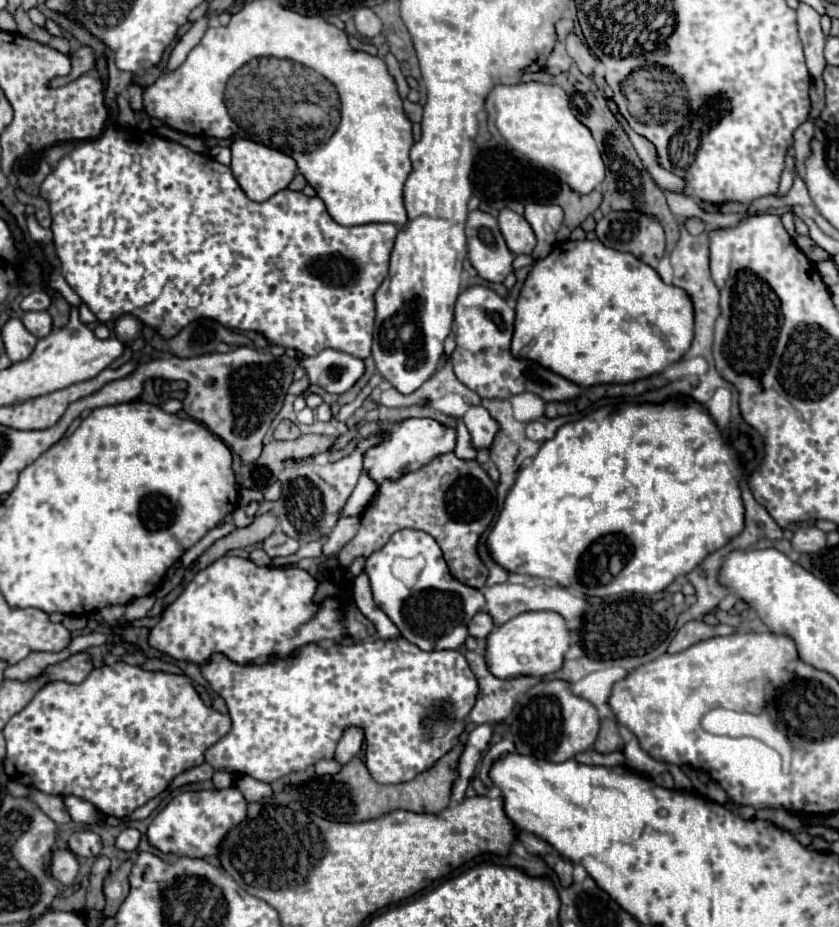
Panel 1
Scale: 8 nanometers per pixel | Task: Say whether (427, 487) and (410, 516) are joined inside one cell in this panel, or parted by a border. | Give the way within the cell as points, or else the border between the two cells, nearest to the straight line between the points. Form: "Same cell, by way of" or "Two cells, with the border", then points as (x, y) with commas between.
Same cell, by way of (415, 494)

